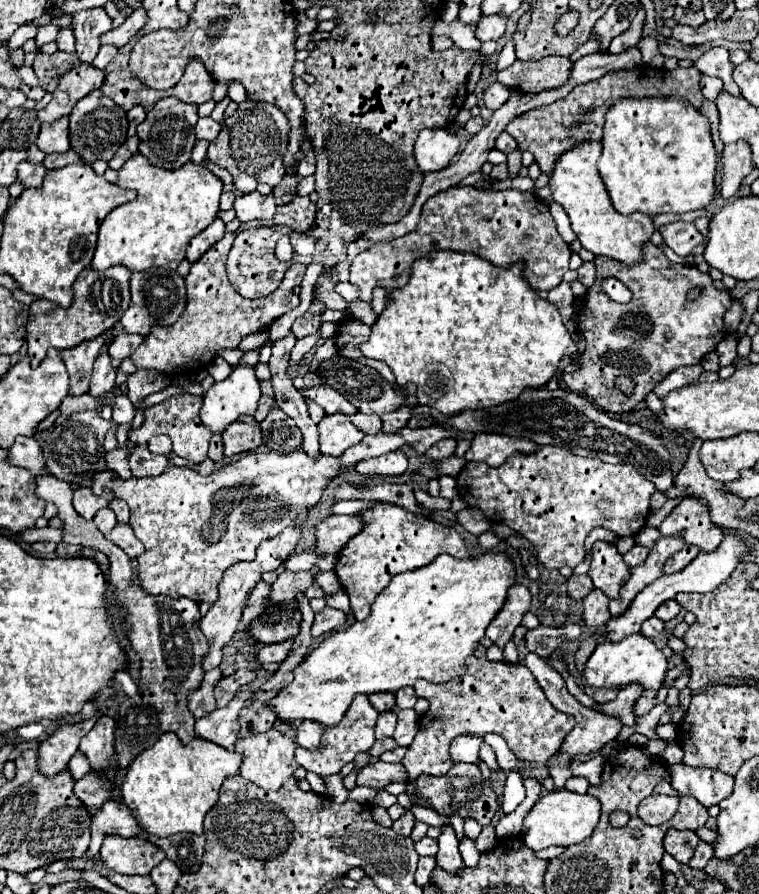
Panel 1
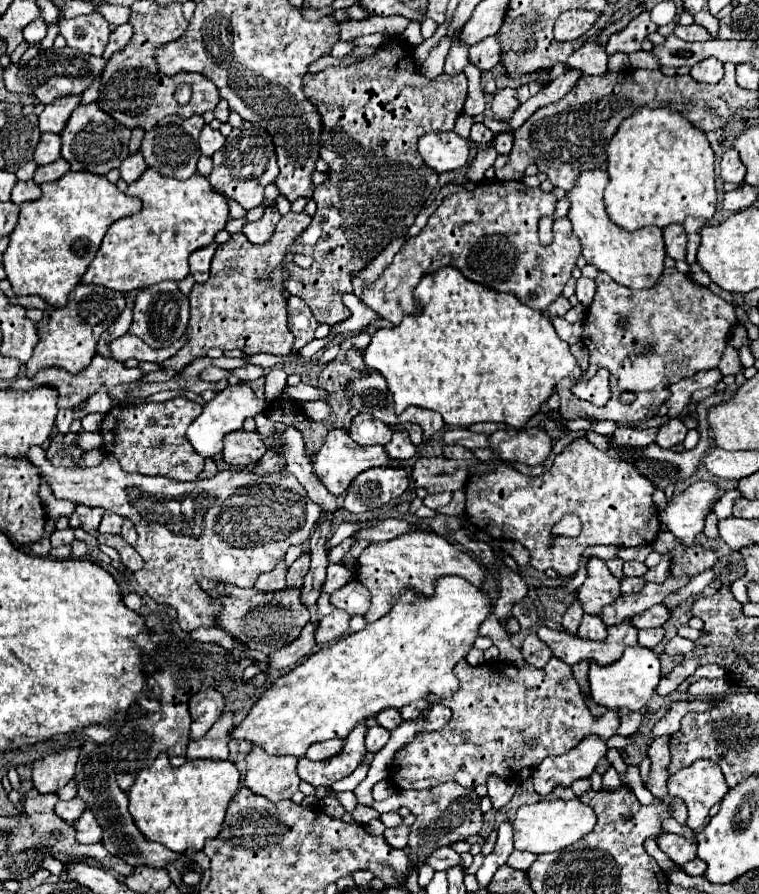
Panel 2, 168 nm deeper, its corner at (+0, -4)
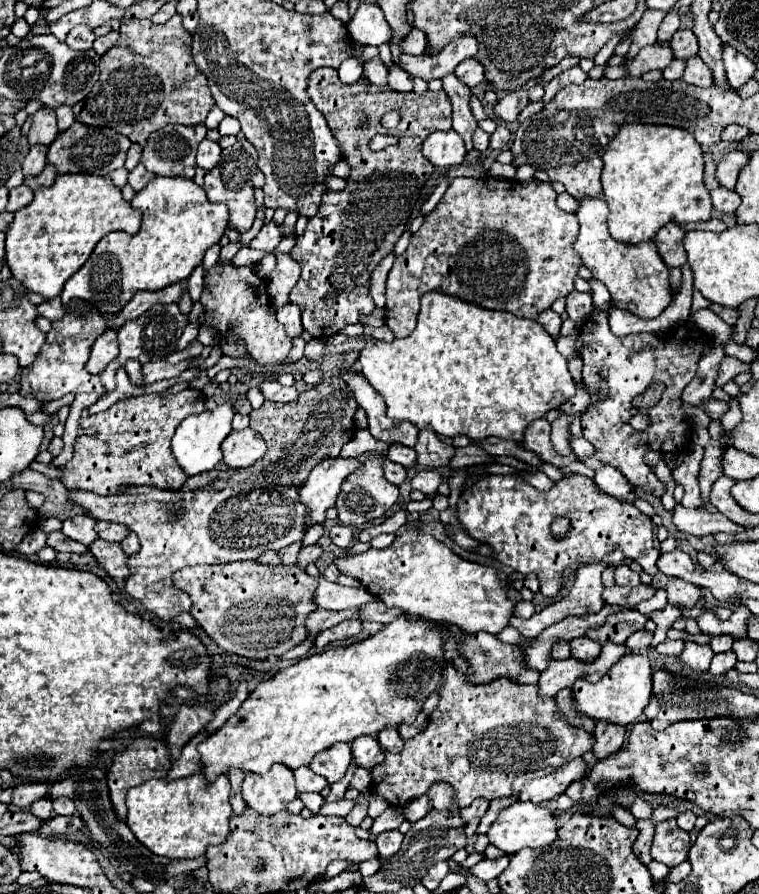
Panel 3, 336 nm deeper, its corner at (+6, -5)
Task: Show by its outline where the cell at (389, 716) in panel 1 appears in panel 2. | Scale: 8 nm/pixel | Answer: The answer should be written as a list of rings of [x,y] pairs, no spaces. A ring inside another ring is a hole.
[[[371,726],[367,730],[367,738],[365,738],[365,744],[367,744],[367,750],[369,752],[379,752],[389,740],[389,732],[381,726]]]

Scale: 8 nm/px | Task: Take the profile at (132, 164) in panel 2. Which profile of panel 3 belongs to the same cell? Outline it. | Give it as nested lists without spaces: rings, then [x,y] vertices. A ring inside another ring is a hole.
[[[141,163],[135,167],[135,171],[129,173],[129,185],[131,185],[135,191],[141,191],[151,179],[155,179],[155,175],[149,173]]]

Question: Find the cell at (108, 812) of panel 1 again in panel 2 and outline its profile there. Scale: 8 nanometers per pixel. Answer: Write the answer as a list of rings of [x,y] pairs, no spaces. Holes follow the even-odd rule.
[[[83,812],[83,816],[75,822],[75,830],[77,830],[77,840],[81,844],[97,844],[101,842],[101,832],[103,828],[97,826],[97,820],[93,816],[93,812]]]

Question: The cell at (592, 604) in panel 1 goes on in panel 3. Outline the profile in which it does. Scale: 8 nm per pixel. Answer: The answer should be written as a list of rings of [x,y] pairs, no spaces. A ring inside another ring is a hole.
[[[579,637],[571,641],[571,657],[577,657],[577,661],[595,661],[599,653],[601,653],[601,645],[597,645],[597,641],[591,641],[587,637]]]

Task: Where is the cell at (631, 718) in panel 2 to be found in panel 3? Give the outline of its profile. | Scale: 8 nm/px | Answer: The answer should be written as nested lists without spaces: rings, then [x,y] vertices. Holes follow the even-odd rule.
[[[597,721],[593,737],[595,737],[593,755],[597,759],[605,759],[611,753],[615,753],[615,751],[621,749],[621,745],[625,741],[625,727],[611,725],[611,723],[605,723],[605,721]]]

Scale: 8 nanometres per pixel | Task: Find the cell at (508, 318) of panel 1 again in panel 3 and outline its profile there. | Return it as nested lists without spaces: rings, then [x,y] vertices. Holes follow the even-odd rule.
[[[425,293],[421,299],[421,311],[417,317],[417,327],[415,331],[405,337],[405,339],[395,339],[391,343],[385,341],[367,341],[363,351],[359,353],[357,365],[361,367],[361,373],[367,377],[367,381],[385,397],[387,403],[387,417],[389,419],[405,419],[411,421],[417,429],[431,429],[437,435],[445,437],[455,437],[455,435],[467,435],[473,443],[479,443],[487,437],[501,437],[501,439],[513,439],[513,441],[523,441],[523,431],[527,425],[539,417],[545,417],[547,411],[557,409],[563,401],[567,401],[571,395],[575,395],[575,381],[567,369],[567,359],[557,353],[555,341],[549,333],[543,333],[543,327],[537,321],[529,319],[519,319],[511,313],[499,313],[499,311],[489,311],[481,309],[477,305],[459,301],[457,297],[443,295],[443,293]]]

